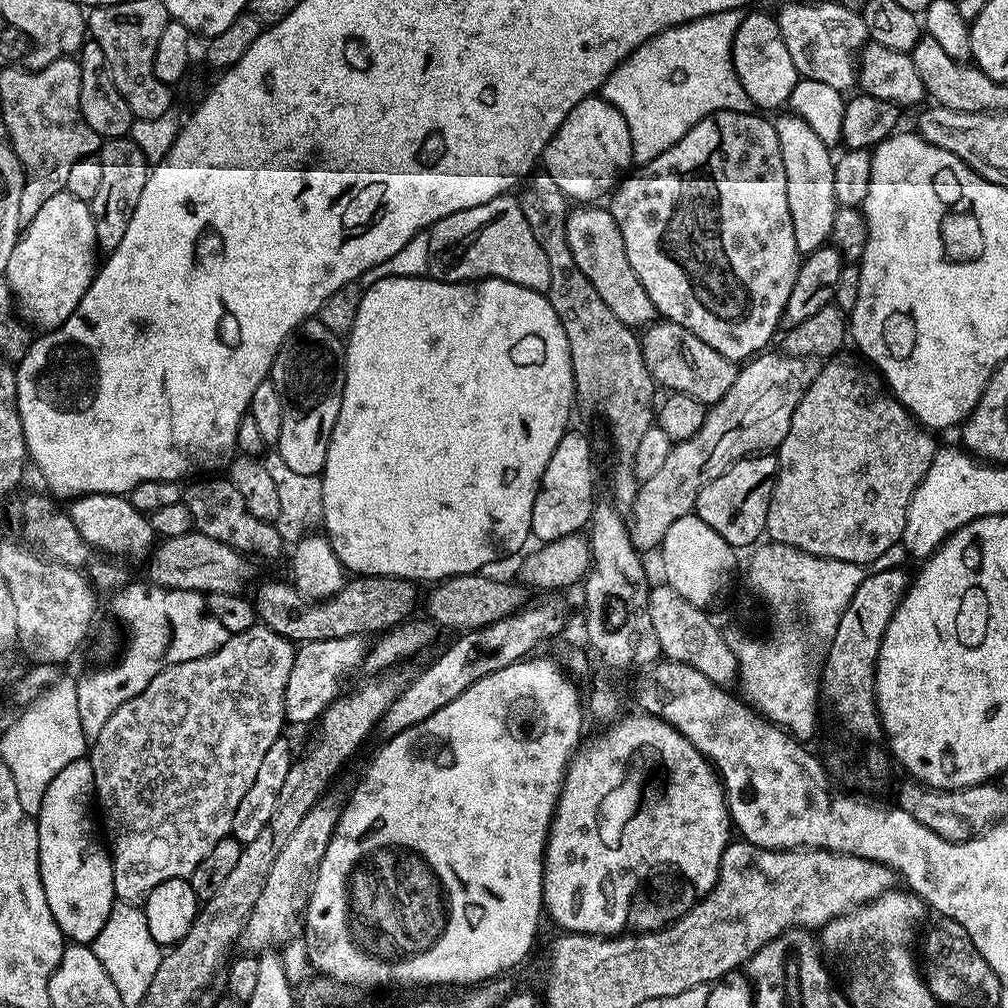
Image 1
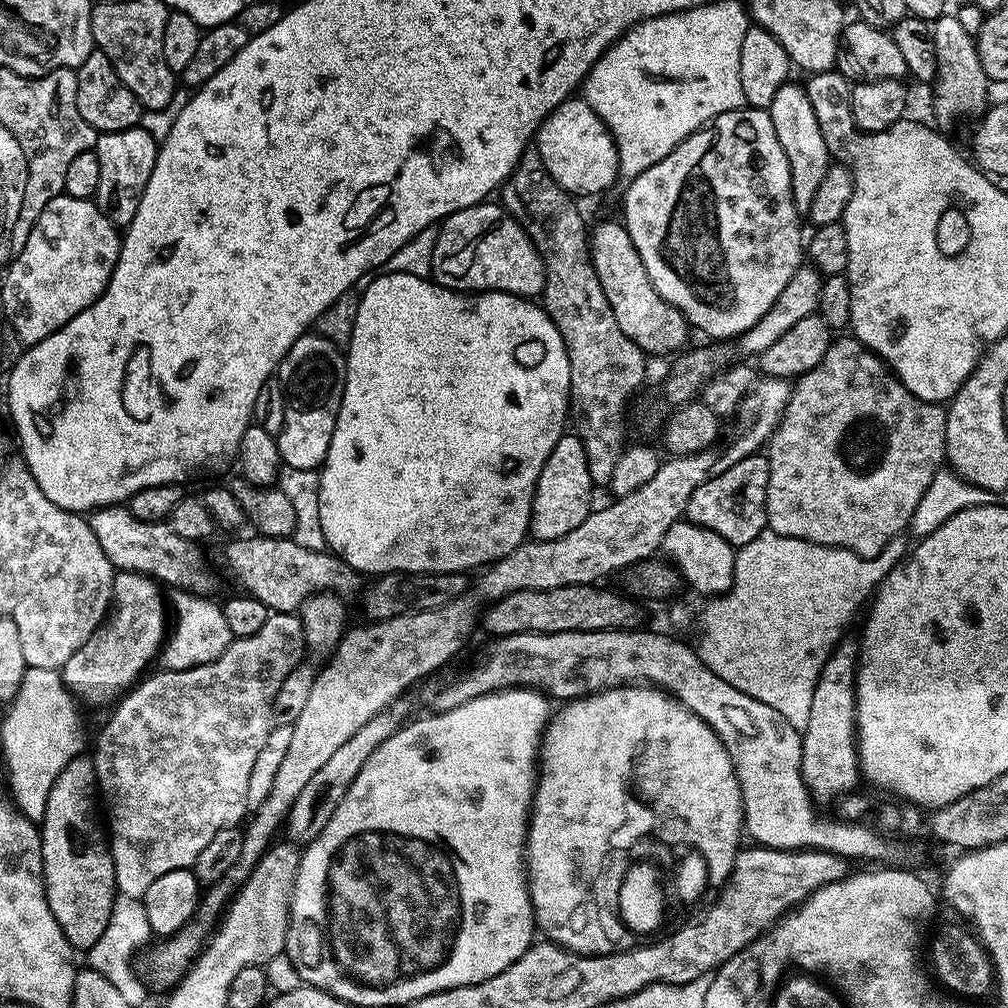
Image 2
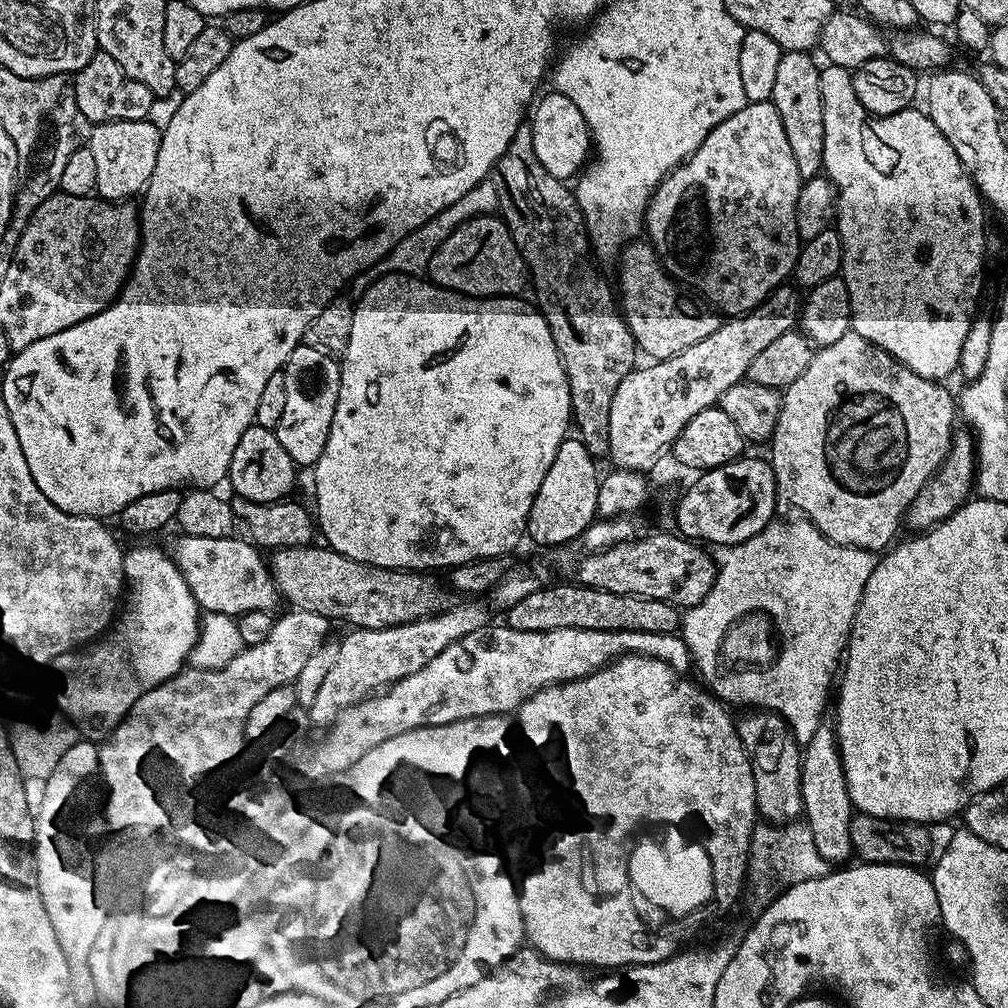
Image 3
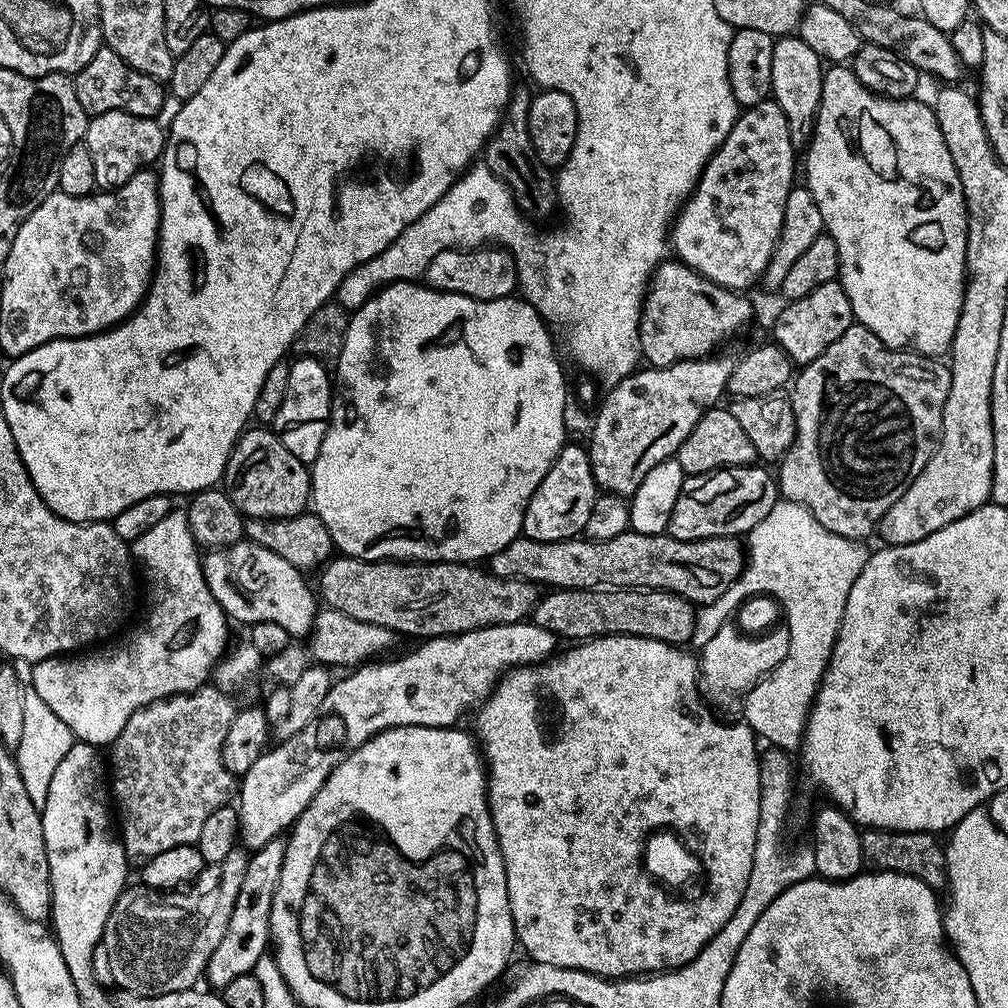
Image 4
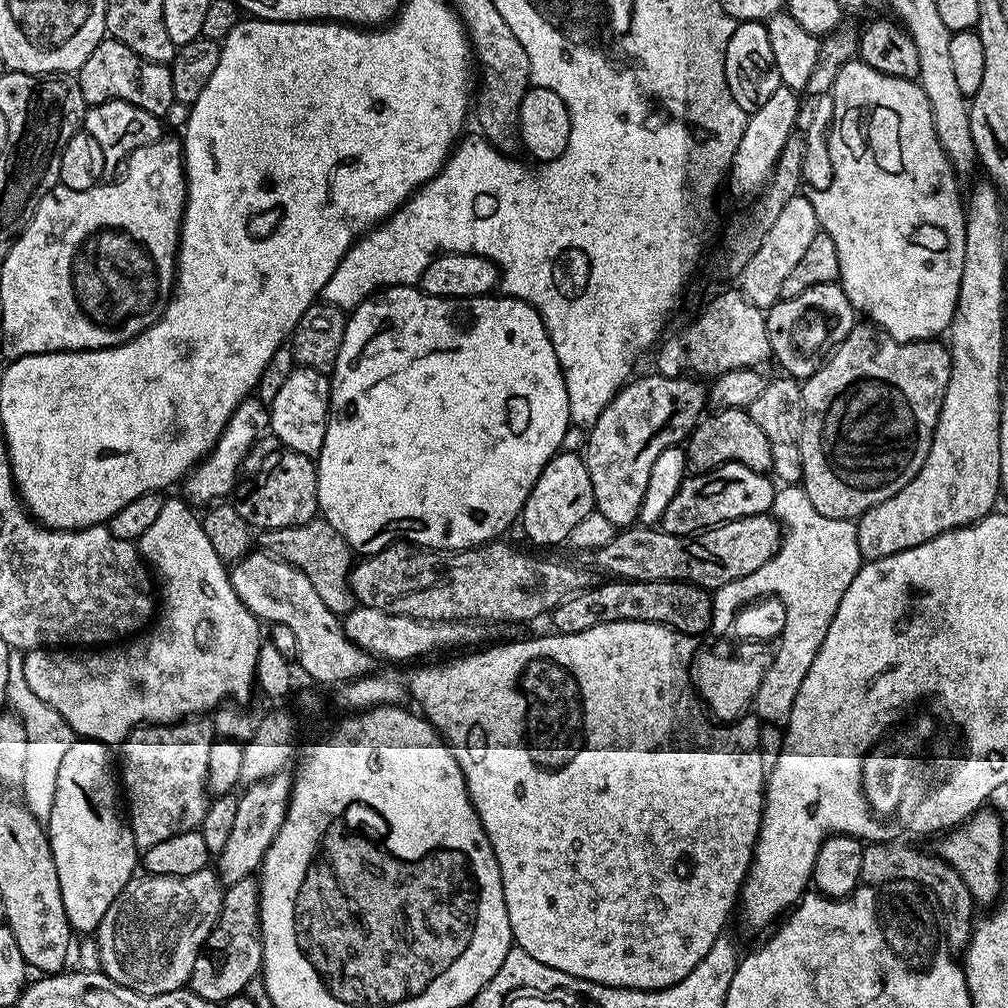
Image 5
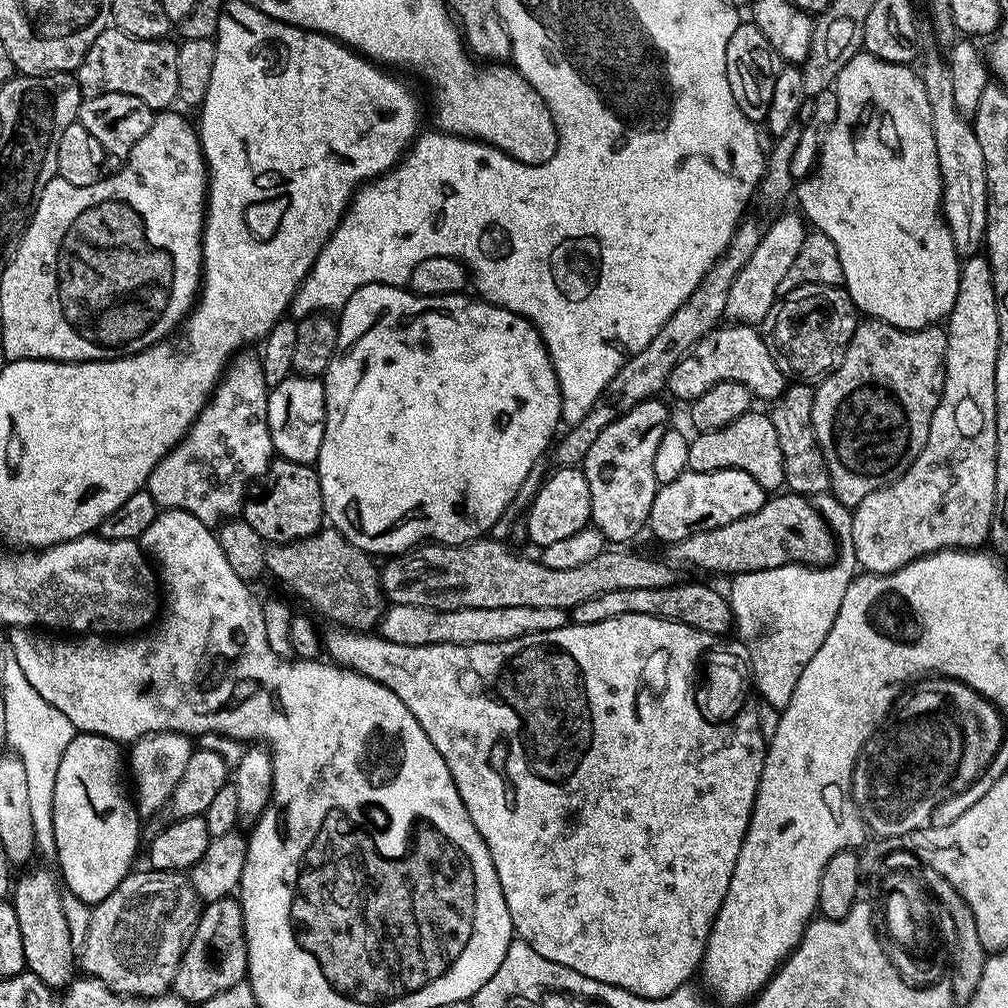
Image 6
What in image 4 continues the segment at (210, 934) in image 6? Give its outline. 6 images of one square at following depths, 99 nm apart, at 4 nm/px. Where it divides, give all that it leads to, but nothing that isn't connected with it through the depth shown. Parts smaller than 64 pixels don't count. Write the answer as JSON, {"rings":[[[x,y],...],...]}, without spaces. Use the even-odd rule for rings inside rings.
{"rings":[[[277,838],[266,842],[266,846],[255,849],[248,857],[246,874],[242,878],[242,890],[238,890],[238,898],[234,906],[234,914],[230,914],[230,926],[226,926],[226,934],[222,934],[222,942],[218,942],[218,950],[210,954],[210,962],[206,969],[206,980],[216,990],[230,986],[233,978],[252,972],[258,958],[269,951],[272,935],[272,903],[278,890],[278,882],[282,878],[282,862],[286,858],[286,843]]]}

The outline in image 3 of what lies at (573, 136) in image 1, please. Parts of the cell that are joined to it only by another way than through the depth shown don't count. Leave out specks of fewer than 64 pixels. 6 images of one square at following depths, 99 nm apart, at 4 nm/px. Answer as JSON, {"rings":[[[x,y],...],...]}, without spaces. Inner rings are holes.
{"rings":[[[555,90],[549,93],[549,96],[541,95],[530,112],[534,154],[538,154],[538,162],[542,162],[542,167],[554,174],[554,178],[568,182],[584,171],[590,159],[594,148],[592,131],[586,126],[586,118],[582,118],[582,110],[578,110],[570,98]]]}

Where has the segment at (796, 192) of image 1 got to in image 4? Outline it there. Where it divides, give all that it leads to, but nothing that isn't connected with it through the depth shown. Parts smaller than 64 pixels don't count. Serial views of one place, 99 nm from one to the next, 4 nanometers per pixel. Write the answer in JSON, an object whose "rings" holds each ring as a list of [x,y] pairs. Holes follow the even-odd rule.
{"rings":[[[799,34],[779,37],[772,45],[770,58],[770,82],[772,83],[771,99],[782,106],[786,114],[786,126],[790,126],[792,147],[800,150],[811,141],[816,127],[816,113],[820,111],[822,86],[824,85],[825,65],[820,56],[802,42]]]}

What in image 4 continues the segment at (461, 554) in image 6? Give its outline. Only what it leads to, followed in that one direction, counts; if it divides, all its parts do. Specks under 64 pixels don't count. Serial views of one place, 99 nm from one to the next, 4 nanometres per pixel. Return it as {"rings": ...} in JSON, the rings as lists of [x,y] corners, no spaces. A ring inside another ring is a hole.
{"rings":[[[340,554],[329,559],[328,563],[319,569],[318,575],[318,596],[327,607],[342,610],[342,614],[350,614],[350,618],[358,618],[358,622],[374,622],[376,626],[386,626],[401,637],[457,636],[475,628],[495,624],[519,624],[531,617],[534,606],[542,595],[541,589],[530,580],[504,580],[489,572],[487,567],[472,564],[359,560]]]}

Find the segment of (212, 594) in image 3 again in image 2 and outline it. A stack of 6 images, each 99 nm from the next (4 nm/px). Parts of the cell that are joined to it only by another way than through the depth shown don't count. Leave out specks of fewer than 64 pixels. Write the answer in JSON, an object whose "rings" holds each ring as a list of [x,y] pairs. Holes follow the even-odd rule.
{"rings":[[[126,506],[97,508],[87,517],[87,521],[113,568],[122,572],[141,572],[161,585],[173,584],[173,589],[195,592],[197,596],[208,596],[215,590],[216,576],[208,569],[200,553],[201,545],[186,538],[178,538],[178,534],[174,534],[166,522],[142,522],[134,518]]]}

